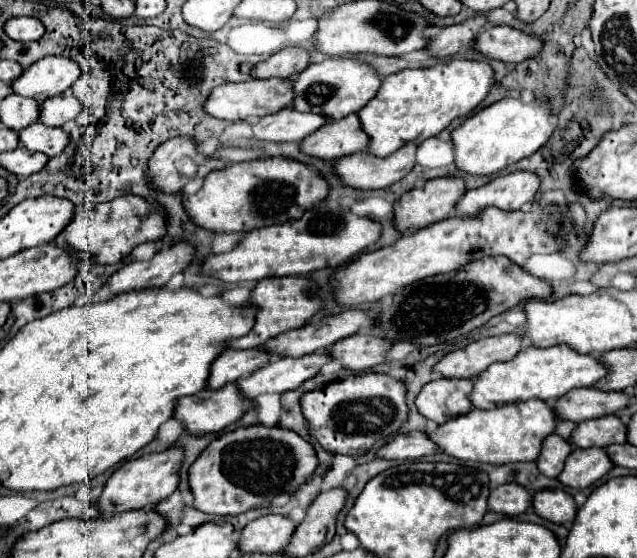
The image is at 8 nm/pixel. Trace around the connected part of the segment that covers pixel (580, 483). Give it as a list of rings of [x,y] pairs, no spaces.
[[[600,447],[574,449],[568,455],[566,467],[558,479],[568,487],[584,489],[584,487],[590,487],[594,481],[602,479],[612,467],[614,463],[610,463],[608,453]]]

